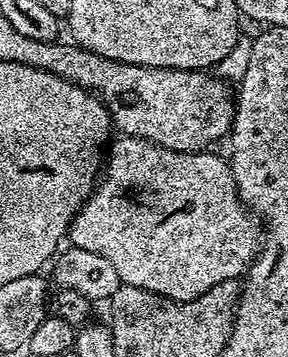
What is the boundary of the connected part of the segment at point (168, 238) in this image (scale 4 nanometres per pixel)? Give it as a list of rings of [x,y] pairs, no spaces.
[[[121,135],[120,140],[113,139],[108,152],[108,177],[87,193],[86,199],[76,210],[76,215],[72,217],[72,222],[68,226],[66,233],[71,247],[88,250],[93,254],[100,254],[108,258],[114,270],[120,276],[124,284],[129,284],[142,290],[150,290],[158,293],[159,296],[168,296],[172,300],[193,300],[198,298],[203,292],[209,292],[214,286],[225,282],[235,281],[235,276],[245,271],[251,265],[258,252],[258,224],[255,219],[246,211],[240,203],[239,196],[236,195],[236,183],[232,181],[232,169],[229,161],[220,156],[215,156],[212,150],[202,152],[175,152],[169,148],[163,148],[157,144],[151,144],[149,140],[140,140],[136,136]]]

